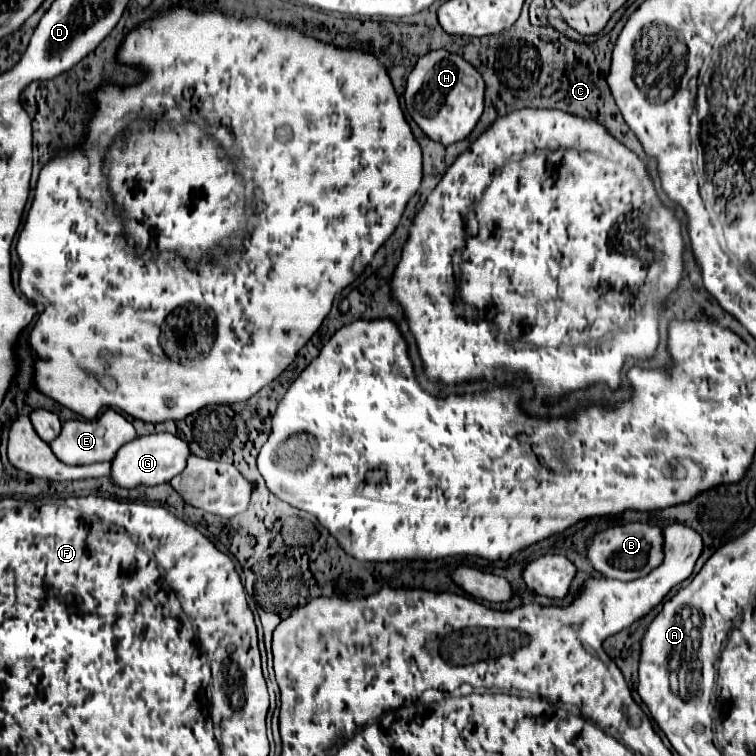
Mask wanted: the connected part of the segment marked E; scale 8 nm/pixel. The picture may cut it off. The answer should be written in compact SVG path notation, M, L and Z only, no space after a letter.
M107 409L93 421L65 421L61 435L55 441L51 441L51 449L67 465L89 465L97 461L113 461L117 449L121 449L135 437L137 433L131 421L127 421L121 413Z

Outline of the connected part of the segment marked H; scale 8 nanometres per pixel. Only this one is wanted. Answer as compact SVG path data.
M443 49L429 51L417 61L415 69L407 77L405 107L427 137L451 145L463 141L483 115L483 89L485 83L471 63Z

